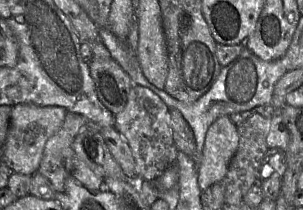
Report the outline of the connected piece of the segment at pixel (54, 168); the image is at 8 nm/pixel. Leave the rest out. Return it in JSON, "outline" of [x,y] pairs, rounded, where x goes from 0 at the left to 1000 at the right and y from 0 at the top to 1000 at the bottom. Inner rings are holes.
{"outline":[[[224,533],[205,605],[149,686],[122,824],[162,857],[185,919],[215,910],[218,852],[241,805],[234,690],[287,590],[290,571],[271,548]]]}

